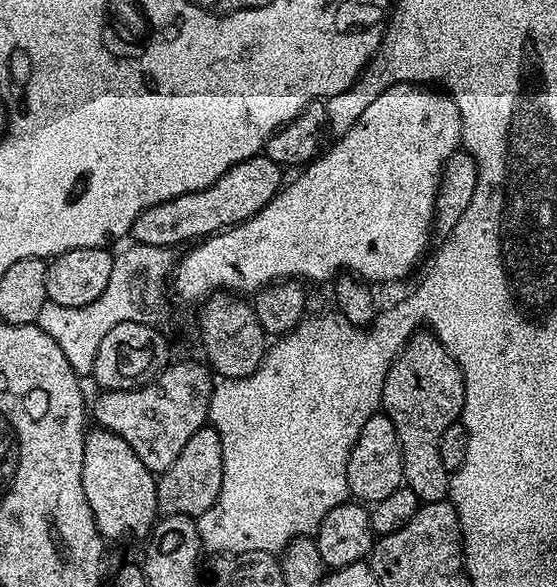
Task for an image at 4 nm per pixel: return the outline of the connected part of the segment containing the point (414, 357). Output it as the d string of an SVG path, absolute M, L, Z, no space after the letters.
M418 331L394 358L382 388L381 412L396 427L402 452L405 488L416 491L419 502L447 500L451 474L440 460L440 439L462 416L466 402L466 380L452 355L429 331Z

